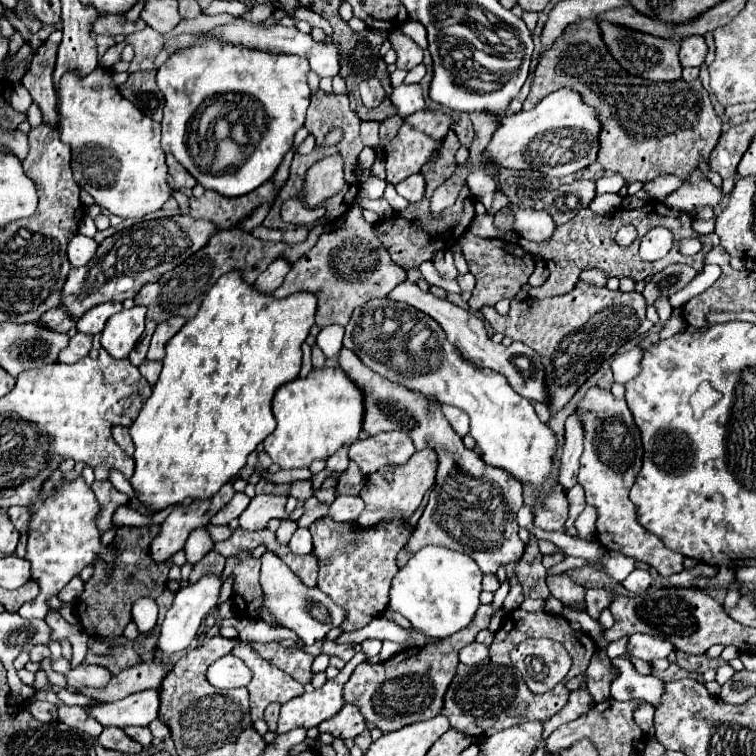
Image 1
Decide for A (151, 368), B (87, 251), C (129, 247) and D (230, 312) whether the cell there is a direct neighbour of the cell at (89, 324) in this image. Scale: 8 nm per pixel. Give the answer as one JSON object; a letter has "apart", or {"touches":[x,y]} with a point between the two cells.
{"A":"apart","B":"apart","C":{"touches":[97,305]},"D":"apart"}

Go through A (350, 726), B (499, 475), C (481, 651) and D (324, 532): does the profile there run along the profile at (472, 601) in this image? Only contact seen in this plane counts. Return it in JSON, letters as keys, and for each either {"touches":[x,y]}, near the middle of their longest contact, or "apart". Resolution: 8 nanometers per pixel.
{"A":"apart","B":{"touches":[461,552]},"C":"apart","D":{"touches":[390,587]}}

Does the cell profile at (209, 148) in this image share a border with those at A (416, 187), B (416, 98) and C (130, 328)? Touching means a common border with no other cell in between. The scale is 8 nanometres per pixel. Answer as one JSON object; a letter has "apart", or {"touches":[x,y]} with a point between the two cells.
{"A":"apart","B":"apart","C":"apart"}

